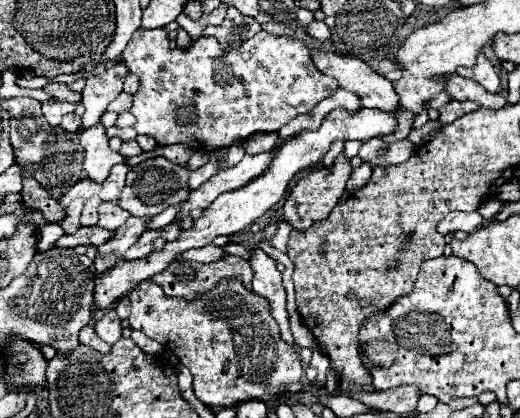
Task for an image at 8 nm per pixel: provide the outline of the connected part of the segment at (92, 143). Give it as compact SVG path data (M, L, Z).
M102 125L86 129L80 135L80 145L84 147L84 171L90 181L102 183L108 177L110 167L124 161L124 157L116 153L121 148L122 140L118 137L110 138L108 147L108 137Z

